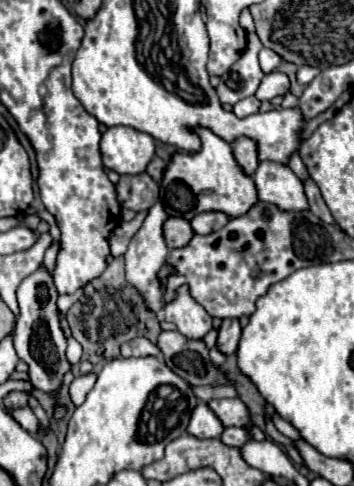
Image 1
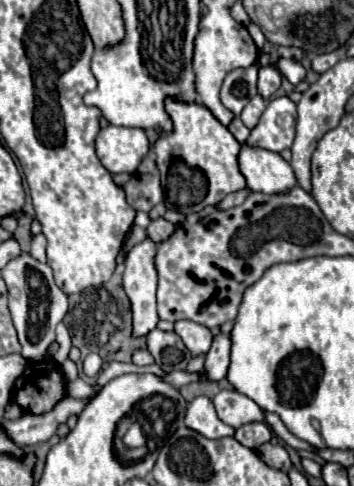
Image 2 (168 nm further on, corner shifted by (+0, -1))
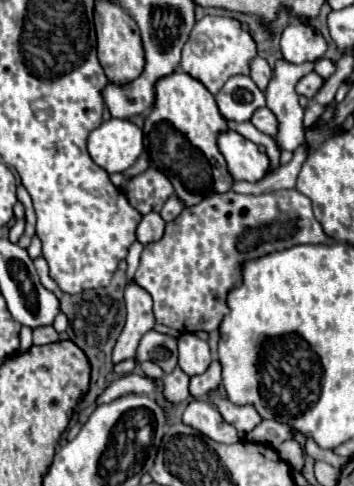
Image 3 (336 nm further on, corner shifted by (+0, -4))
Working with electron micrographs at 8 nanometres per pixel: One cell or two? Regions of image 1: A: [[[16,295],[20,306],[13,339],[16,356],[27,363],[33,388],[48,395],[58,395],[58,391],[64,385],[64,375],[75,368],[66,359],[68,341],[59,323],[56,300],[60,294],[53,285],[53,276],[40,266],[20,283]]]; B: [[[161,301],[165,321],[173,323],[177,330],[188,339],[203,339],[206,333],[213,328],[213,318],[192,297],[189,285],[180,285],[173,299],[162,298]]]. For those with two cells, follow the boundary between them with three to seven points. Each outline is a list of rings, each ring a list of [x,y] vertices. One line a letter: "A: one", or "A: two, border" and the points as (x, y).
A: one
B: one

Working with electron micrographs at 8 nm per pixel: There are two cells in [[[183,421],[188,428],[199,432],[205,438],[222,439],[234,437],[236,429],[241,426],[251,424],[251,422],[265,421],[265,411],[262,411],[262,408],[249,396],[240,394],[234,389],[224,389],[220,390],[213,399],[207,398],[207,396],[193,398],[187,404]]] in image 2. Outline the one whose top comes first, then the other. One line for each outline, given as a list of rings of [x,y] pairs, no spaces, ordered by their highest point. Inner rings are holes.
[[[234,389],[220,390],[212,399],[218,418],[235,429],[251,422],[265,421],[265,411],[244,394]]]
[[[198,396],[187,404],[183,421],[188,428],[199,432],[205,438],[222,439],[234,437],[236,432],[233,426],[225,424],[218,418],[212,399],[207,398],[207,396]]]

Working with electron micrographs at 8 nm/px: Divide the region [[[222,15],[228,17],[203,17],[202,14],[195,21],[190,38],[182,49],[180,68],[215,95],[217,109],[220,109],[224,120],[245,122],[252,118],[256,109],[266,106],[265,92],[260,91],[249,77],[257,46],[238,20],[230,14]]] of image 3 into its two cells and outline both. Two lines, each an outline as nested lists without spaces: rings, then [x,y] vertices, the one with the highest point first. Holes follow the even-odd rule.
[[[203,14],[200,15],[200,18],[195,21],[190,38],[188,38],[181,53],[181,71],[200,81],[212,95],[216,95],[230,77],[236,75],[250,76],[252,60],[257,56],[257,46],[250,33],[243,30],[241,23],[232,18],[232,15],[222,15],[228,17],[203,17]]]
[[[244,75],[230,77],[215,95],[215,101],[224,120],[234,123],[250,120],[256,109],[266,106],[265,92]]]

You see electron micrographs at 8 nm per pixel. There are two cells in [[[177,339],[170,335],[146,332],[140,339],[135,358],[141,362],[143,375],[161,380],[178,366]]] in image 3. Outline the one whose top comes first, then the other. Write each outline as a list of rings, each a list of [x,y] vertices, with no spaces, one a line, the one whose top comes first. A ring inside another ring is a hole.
[[[155,330],[142,336],[135,356],[139,362],[156,362],[165,374],[171,373],[178,366],[178,357],[177,339]]]
[[[153,361],[141,362],[140,368],[143,371],[143,375],[152,379],[161,380],[165,376],[164,370],[160,369],[159,365]]]

